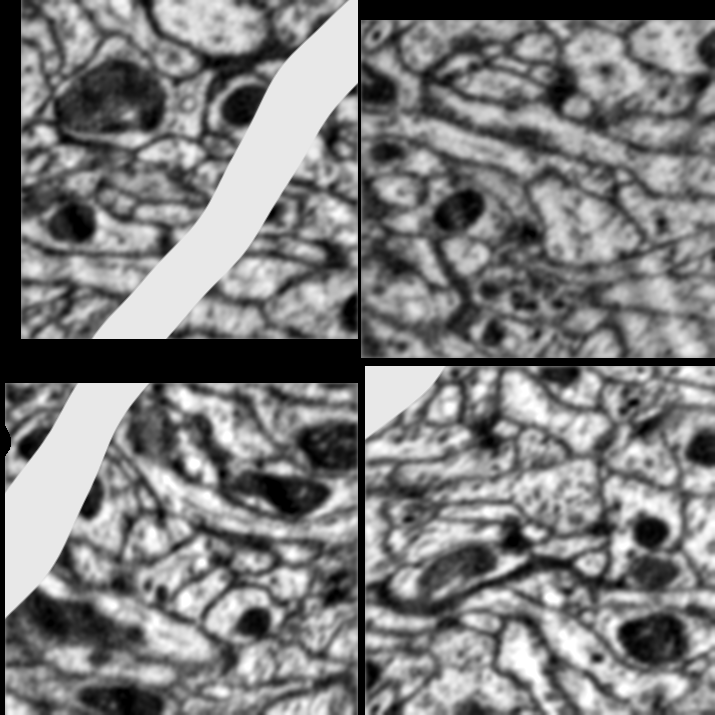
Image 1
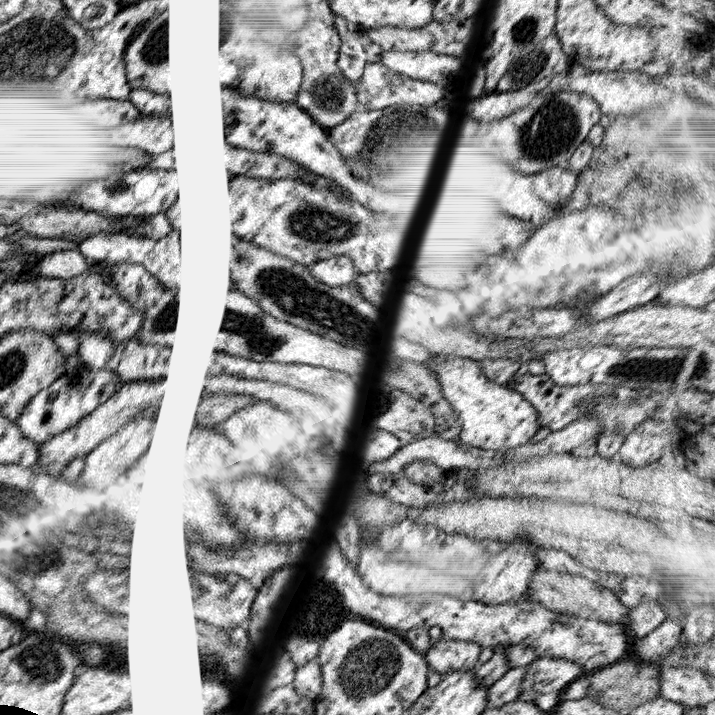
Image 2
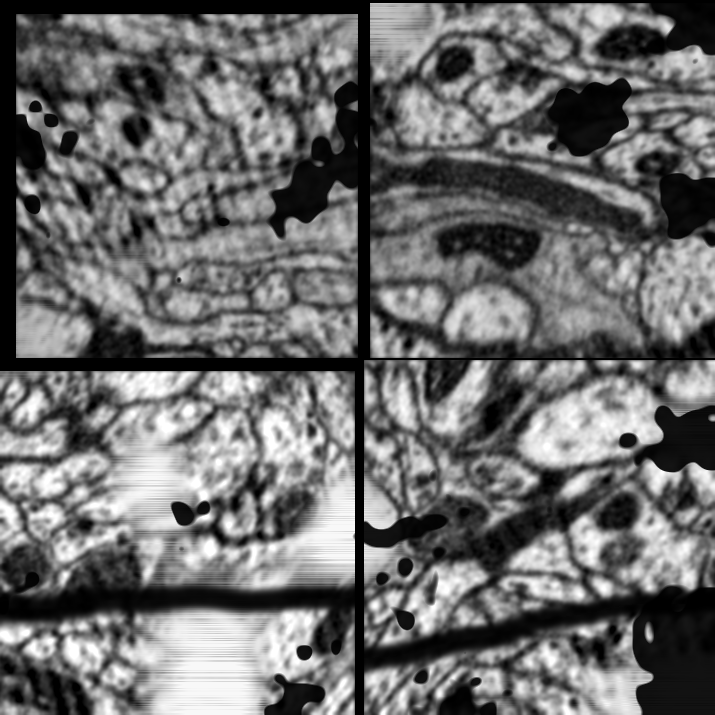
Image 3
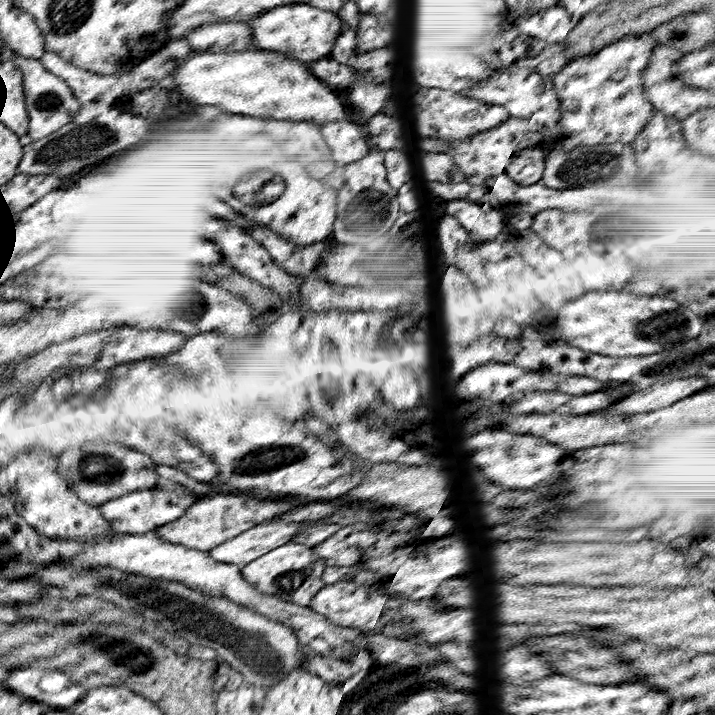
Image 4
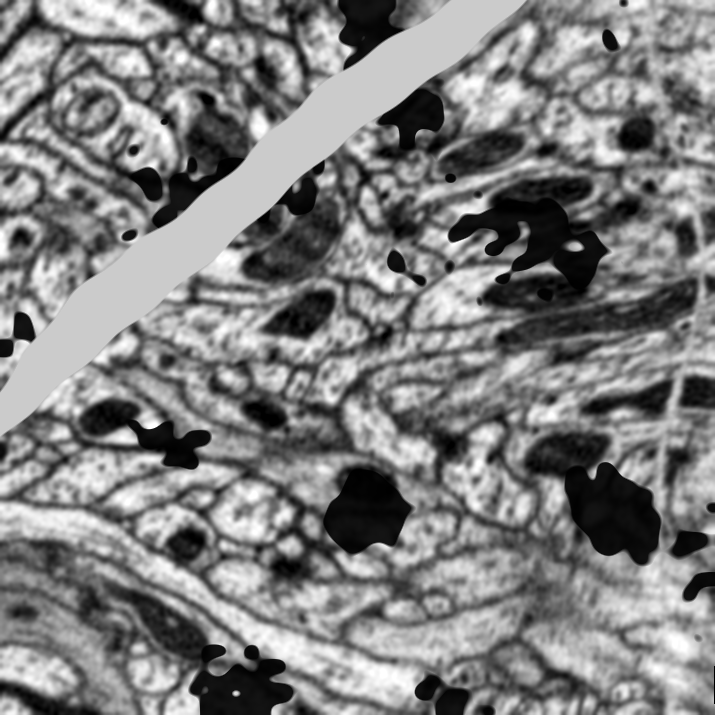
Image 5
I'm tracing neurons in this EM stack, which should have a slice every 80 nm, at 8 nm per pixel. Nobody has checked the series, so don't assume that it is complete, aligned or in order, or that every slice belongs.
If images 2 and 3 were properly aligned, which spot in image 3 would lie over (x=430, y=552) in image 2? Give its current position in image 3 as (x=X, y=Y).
(x=215, y=276)

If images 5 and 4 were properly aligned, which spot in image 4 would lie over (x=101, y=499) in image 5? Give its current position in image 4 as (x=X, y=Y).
(x=226, y=544)

